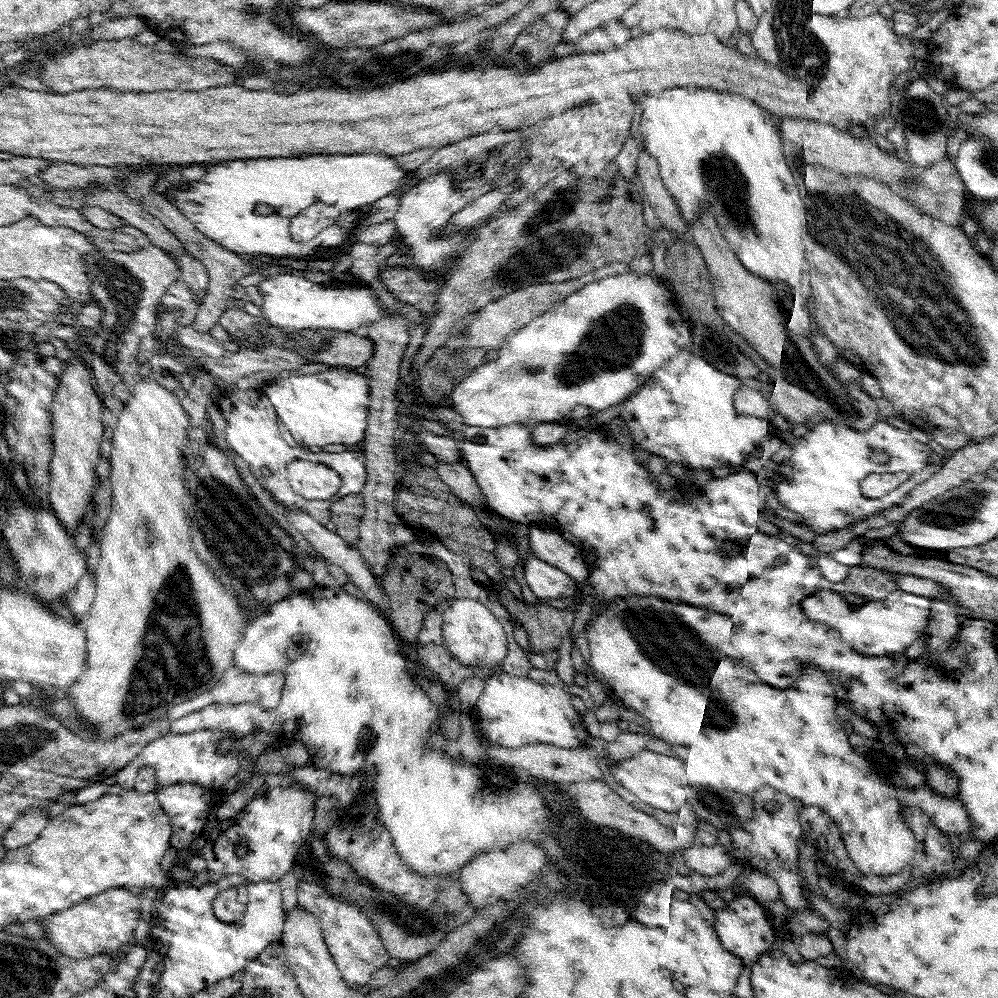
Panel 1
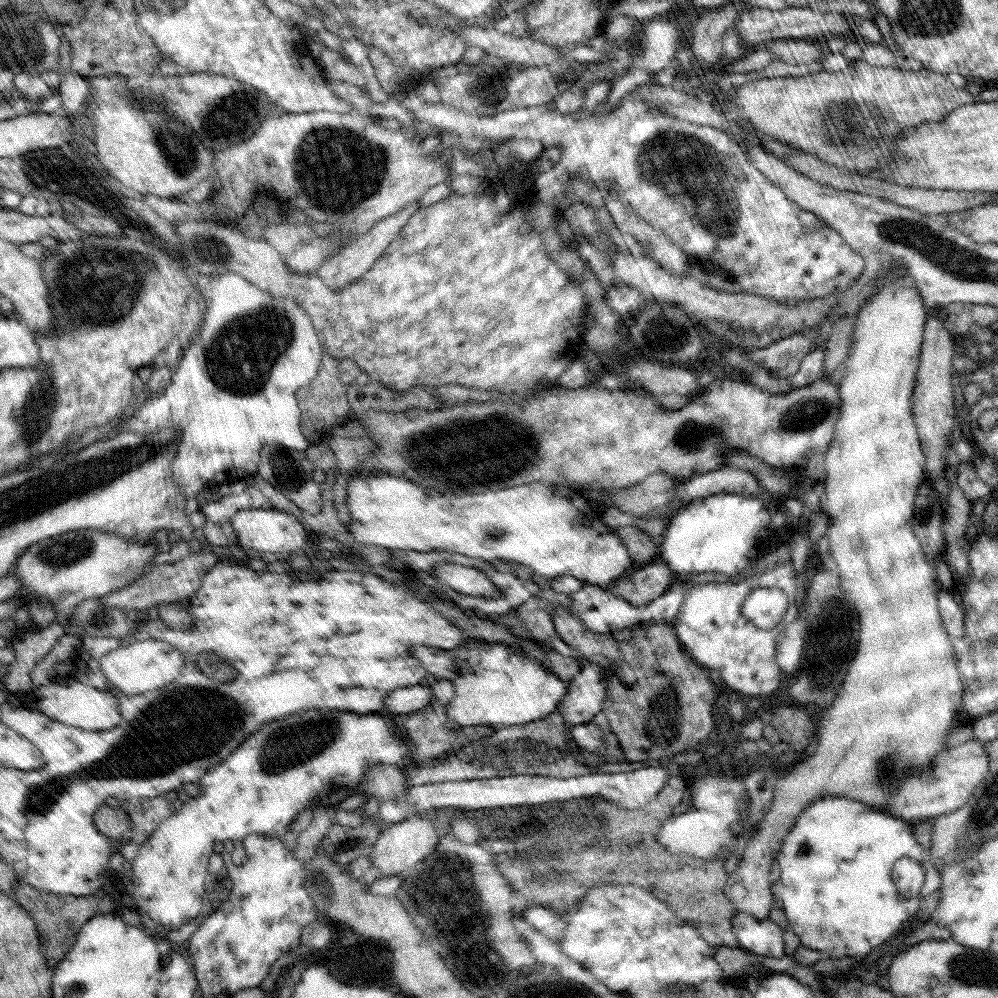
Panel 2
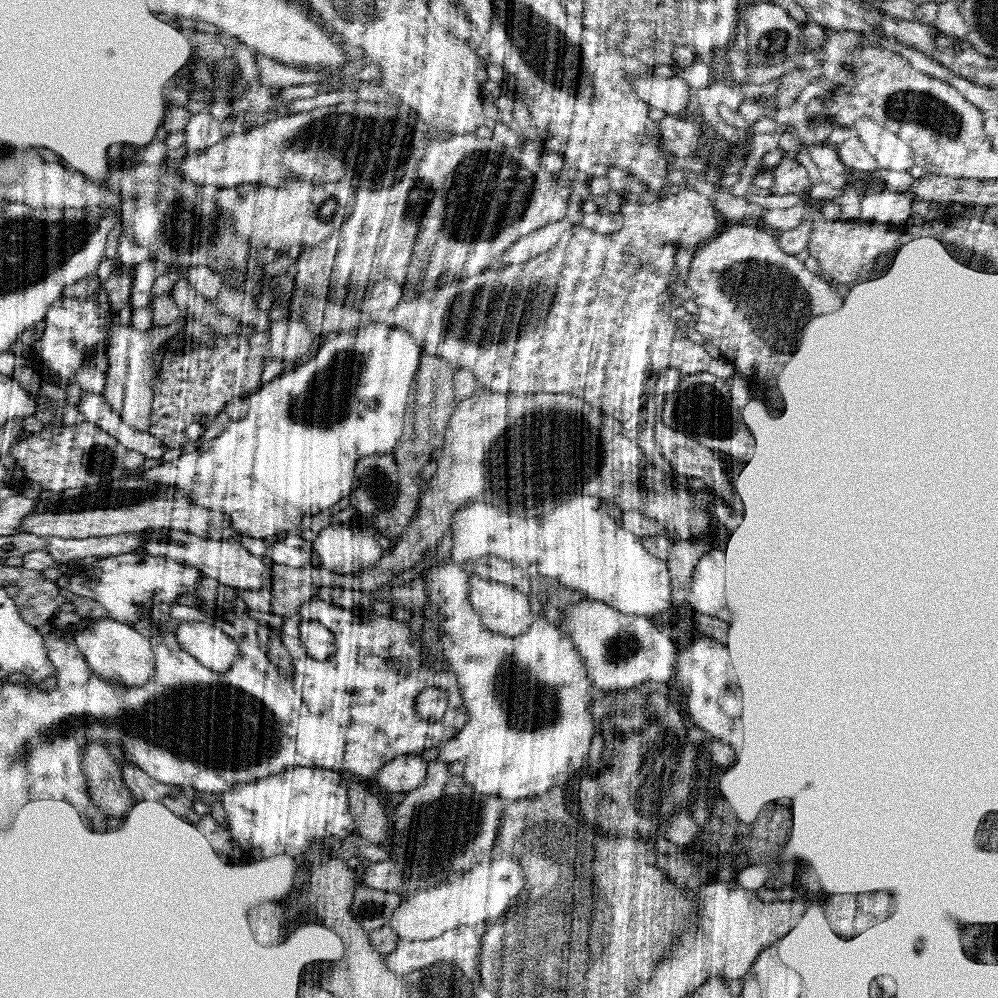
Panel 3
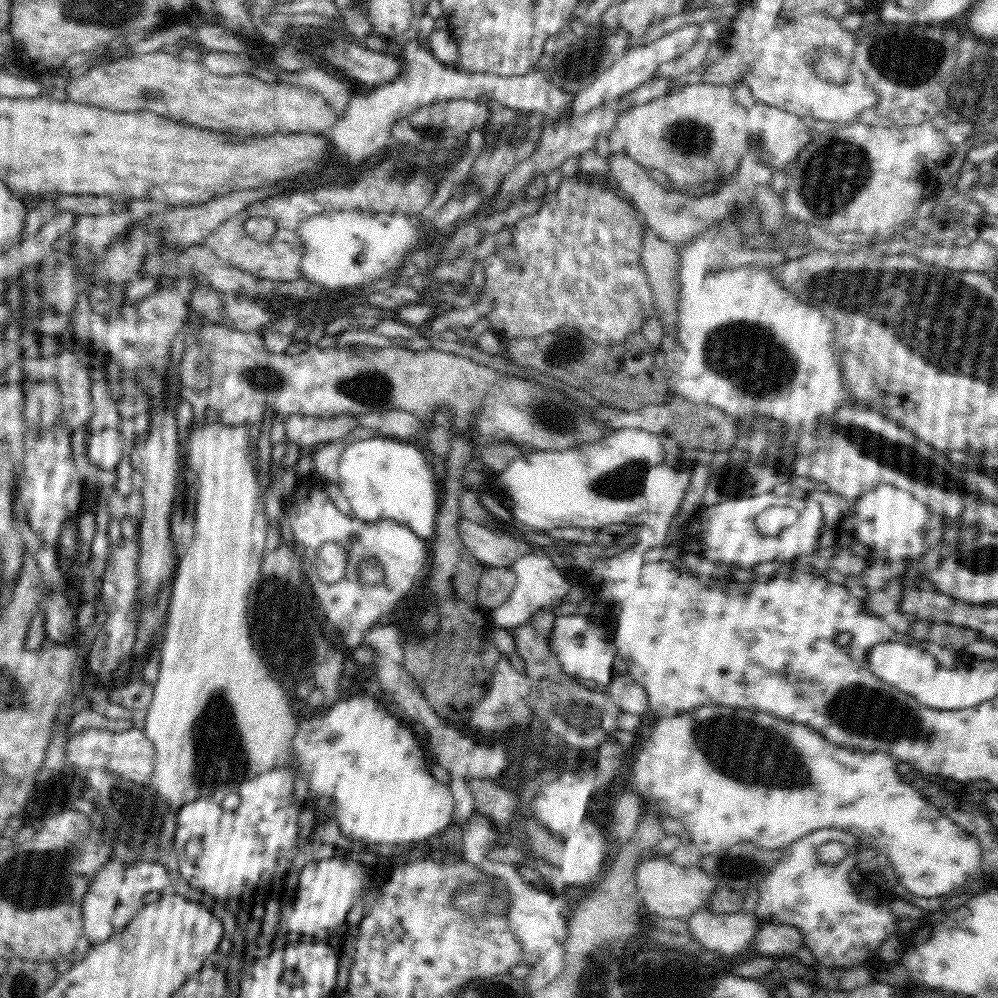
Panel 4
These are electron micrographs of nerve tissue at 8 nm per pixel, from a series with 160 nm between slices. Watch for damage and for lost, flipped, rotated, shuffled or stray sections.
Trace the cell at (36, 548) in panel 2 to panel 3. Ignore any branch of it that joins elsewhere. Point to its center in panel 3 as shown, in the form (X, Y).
(228, 563)

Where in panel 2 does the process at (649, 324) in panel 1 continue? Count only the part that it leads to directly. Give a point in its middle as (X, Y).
(399, 515)

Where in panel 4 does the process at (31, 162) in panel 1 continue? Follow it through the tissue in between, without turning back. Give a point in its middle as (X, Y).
(32, 250)

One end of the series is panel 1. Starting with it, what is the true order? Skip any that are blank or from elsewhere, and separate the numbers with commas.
1, 4, 2, 3

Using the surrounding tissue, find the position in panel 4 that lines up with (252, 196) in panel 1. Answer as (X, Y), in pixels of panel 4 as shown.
(326, 236)

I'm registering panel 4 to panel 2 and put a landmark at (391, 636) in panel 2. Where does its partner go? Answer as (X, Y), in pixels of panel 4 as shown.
(659, 634)

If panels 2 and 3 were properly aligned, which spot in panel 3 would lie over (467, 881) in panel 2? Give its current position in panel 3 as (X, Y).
(454, 976)

